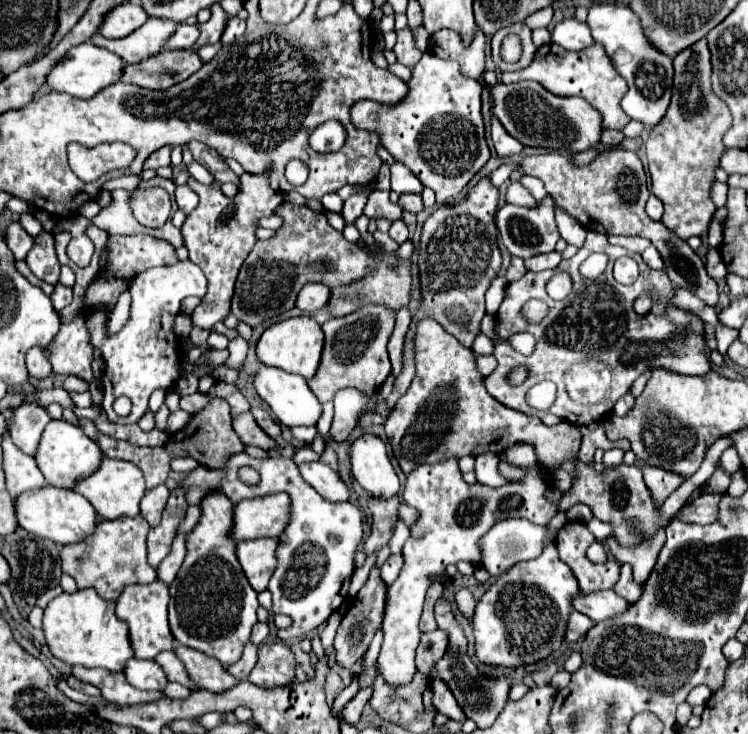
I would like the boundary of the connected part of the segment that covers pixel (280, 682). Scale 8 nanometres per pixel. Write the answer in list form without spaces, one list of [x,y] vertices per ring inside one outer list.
[[[270,643],[258,647],[258,663],[250,671],[248,681],[258,687],[284,687],[294,681],[296,659],[288,645]]]

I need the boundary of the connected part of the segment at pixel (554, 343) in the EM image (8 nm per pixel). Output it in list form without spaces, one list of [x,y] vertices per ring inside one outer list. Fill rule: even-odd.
[[[588,231],[584,247],[570,259],[572,291],[566,299],[554,301],[548,297],[546,285],[542,285],[542,281],[546,279],[548,283],[552,273],[526,273],[520,281],[508,285],[506,299],[496,313],[496,327],[498,335],[502,337],[502,343],[498,343],[494,349],[498,367],[492,375],[484,379],[488,393],[496,401],[538,419],[542,419],[546,413],[554,413],[572,425],[590,425],[608,417],[612,413],[614,403],[622,395],[626,395],[634,379],[646,371],[666,369],[680,375],[710,373],[710,361],[704,351],[704,321],[698,315],[684,311],[674,303],[676,285],[668,279],[664,271],[650,269],[640,255],[636,255],[640,263],[640,277],[634,281],[634,285],[616,283],[616,279],[612,277],[612,265],[618,257],[622,257],[622,253],[626,251],[622,247],[610,245],[606,235]],[[590,253],[608,255],[608,267],[596,279],[584,279],[578,273],[580,263]],[[644,291],[652,291],[654,307],[648,315],[638,317],[632,309],[632,303]],[[530,299],[540,299],[548,305],[548,315],[540,323],[530,323],[526,317],[522,317],[522,307]],[[520,331],[532,333],[538,341],[536,351],[530,357],[522,357],[512,347],[506,347],[508,339]],[[538,347],[542,347],[542,351],[538,351]],[[520,365],[524,365],[530,371],[530,377],[520,387],[512,387],[508,383],[508,375],[514,367]],[[544,379],[556,383],[558,395],[548,411],[538,411],[526,405],[526,393],[532,385]]]

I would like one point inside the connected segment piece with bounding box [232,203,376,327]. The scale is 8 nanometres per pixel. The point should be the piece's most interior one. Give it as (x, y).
(306, 250)

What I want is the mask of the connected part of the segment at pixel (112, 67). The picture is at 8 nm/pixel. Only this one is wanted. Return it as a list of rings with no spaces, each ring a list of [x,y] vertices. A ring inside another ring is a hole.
[[[82,43],[78,47],[72,47],[66,53],[66,59],[62,59],[62,63],[58,63],[58,67],[54,67],[50,71],[48,85],[54,91],[62,91],[62,93],[68,93],[78,99],[90,99],[98,91],[102,91],[104,87],[120,81],[122,71],[124,71],[124,61],[118,59],[116,53],[102,49],[102,47],[96,47],[94,43]]]

